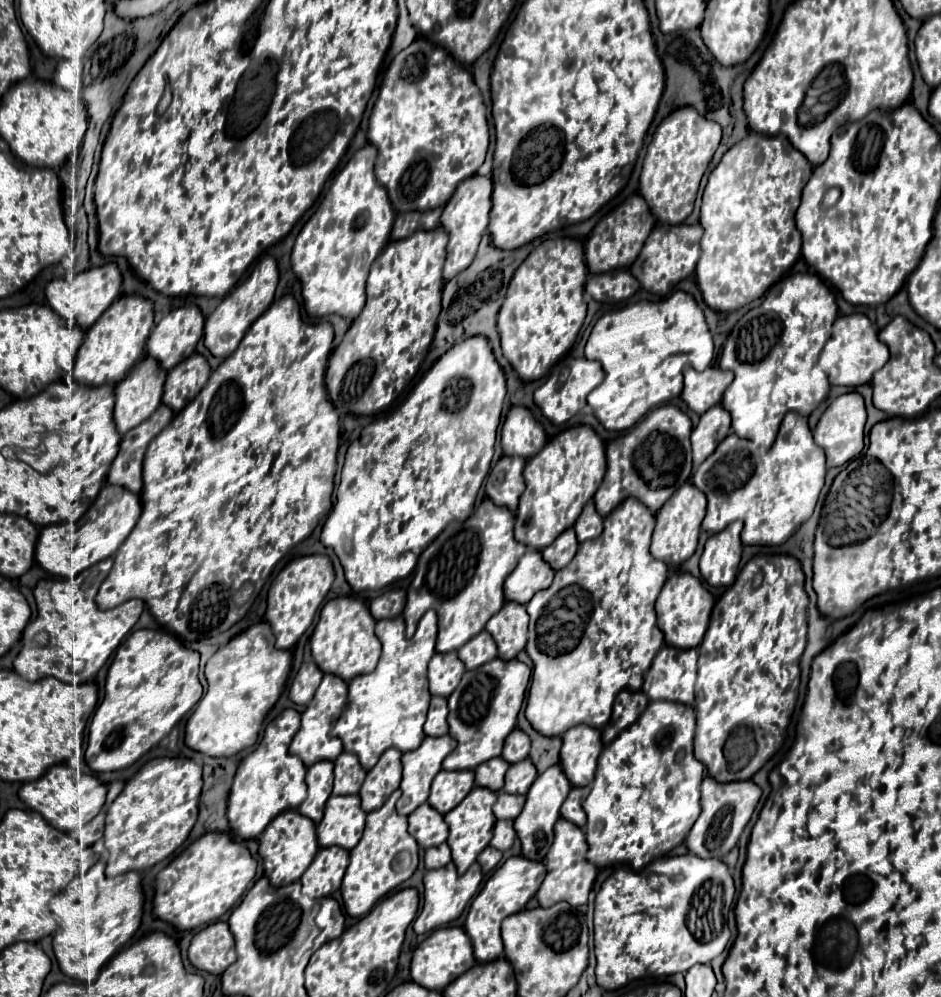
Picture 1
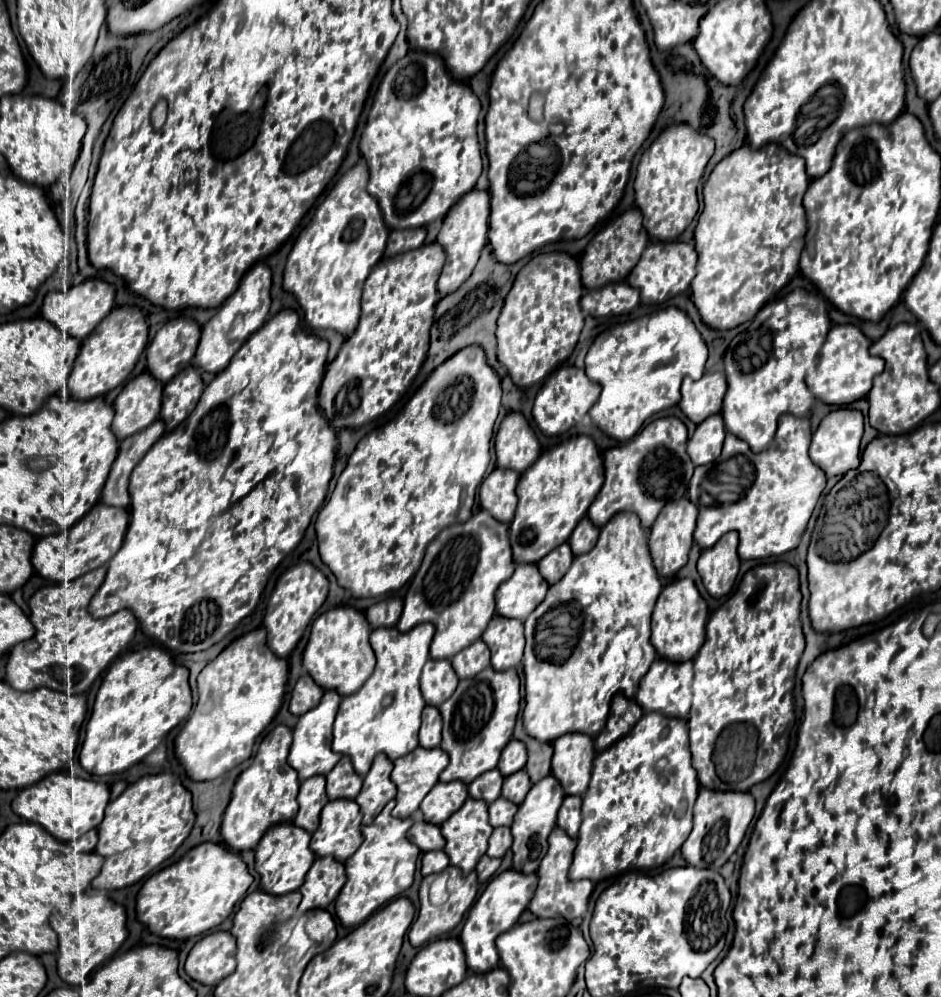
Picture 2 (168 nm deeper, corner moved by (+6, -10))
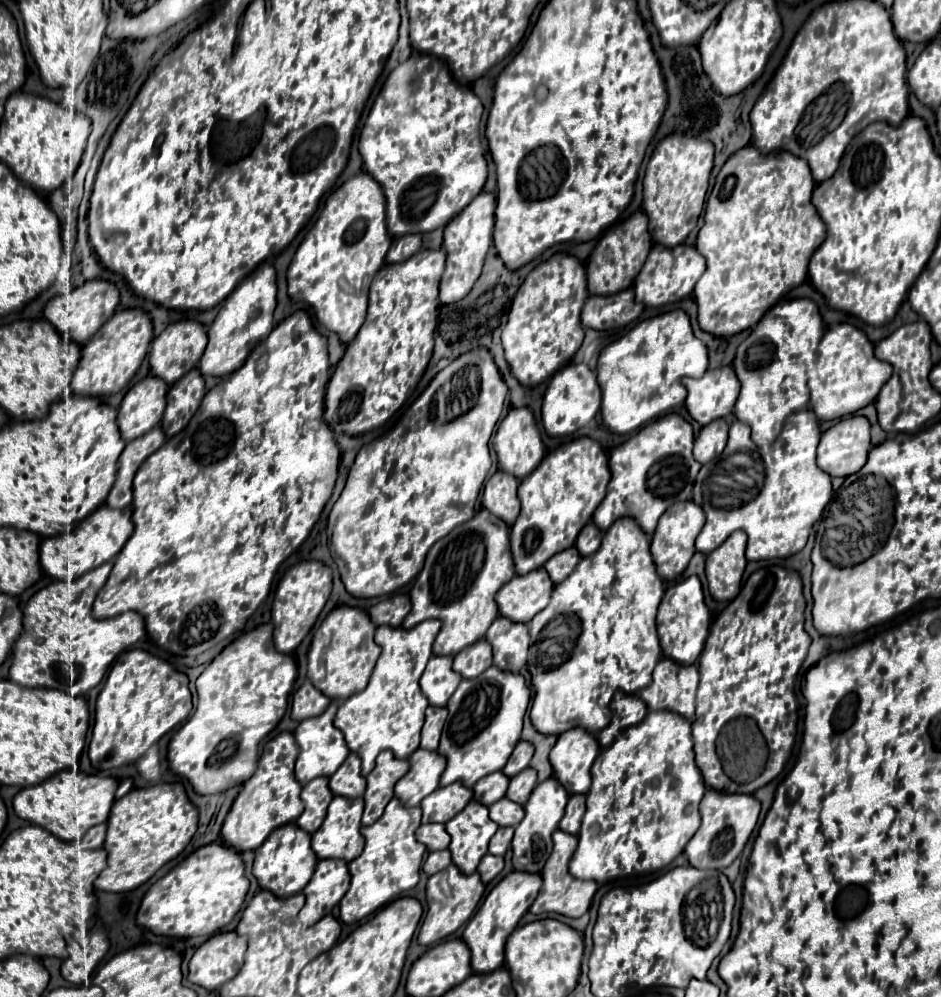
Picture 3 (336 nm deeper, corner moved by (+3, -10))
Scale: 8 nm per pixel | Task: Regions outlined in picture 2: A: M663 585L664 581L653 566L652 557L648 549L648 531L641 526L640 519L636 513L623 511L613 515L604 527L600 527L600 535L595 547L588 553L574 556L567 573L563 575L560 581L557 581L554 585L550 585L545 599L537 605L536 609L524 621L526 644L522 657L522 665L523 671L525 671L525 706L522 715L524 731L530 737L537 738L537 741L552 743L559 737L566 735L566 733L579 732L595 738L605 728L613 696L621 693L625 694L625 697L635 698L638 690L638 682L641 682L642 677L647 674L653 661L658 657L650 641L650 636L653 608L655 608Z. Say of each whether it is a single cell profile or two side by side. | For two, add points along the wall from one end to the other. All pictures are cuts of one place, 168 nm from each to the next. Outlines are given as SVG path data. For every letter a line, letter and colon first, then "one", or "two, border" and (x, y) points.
A: one

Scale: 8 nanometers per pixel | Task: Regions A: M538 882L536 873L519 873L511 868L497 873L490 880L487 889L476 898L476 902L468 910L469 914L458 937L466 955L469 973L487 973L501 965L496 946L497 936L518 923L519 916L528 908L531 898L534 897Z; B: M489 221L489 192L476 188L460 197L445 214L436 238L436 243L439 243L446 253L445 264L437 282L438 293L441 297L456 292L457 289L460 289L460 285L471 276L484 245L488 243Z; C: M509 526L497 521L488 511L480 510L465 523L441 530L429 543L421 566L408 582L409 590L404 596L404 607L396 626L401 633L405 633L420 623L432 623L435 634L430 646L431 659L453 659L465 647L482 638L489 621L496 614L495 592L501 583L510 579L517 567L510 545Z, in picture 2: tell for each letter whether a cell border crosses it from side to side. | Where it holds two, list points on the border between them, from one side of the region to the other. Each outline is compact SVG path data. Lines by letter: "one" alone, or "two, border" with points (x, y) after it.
A: one
B: one
C: one

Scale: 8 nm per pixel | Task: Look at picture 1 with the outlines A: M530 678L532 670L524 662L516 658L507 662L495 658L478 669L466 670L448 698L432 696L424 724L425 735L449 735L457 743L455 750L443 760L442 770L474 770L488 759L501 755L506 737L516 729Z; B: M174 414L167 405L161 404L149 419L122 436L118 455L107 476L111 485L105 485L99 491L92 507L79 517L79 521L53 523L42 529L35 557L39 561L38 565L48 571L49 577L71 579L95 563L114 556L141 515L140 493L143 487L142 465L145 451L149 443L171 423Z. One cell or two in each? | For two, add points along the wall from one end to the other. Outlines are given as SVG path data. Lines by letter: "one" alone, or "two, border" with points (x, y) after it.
A: two, border (448, 698), (446, 717), (448, 734)
B: two, border (111, 485), (123, 486), (139, 496)

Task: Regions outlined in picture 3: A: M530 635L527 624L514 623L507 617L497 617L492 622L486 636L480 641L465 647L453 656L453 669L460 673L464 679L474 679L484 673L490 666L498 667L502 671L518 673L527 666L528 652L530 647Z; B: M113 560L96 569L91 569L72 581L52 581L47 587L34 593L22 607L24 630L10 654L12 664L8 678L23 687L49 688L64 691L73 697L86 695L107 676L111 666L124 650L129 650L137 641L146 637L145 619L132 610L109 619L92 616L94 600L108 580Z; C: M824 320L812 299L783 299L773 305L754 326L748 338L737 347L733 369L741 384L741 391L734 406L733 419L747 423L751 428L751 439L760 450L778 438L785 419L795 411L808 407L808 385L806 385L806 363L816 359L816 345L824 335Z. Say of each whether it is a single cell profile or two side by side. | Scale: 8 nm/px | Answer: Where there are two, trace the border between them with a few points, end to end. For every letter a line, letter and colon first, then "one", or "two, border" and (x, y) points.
A: two, border (485, 637), (492, 650), (493, 665)
B: one
C: one

